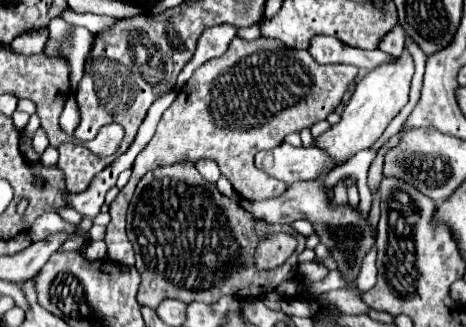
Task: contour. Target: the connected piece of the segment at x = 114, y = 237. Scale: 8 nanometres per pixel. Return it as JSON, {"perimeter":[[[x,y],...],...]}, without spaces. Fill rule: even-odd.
{"perimeter":[[[234,38],[226,54],[208,60],[192,74],[172,106],[162,114],[152,140],[136,156],[128,184],[110,204],[112,220],[106,232],[108,256],[120,264],[134,264],[134,250],[126,236],[126,210],[140,178],[158,166],[212,158],[242,198],[268,200],[282,196],[288,186],[254,166],[256,152],[274,148],[282,144],[286,134],[300,132],[324,120],[342,102],[356,74],[356,66],[322,66],[308,50],[286,48],[274,38],[258,38],[254,42]]]}

